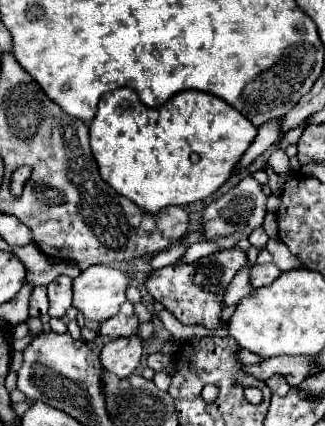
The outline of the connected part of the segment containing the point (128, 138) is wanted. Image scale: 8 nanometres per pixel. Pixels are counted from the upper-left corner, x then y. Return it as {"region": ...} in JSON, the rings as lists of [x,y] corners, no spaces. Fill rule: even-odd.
{"region":[[[131,87],[105,93],[99,99],[99,111],[89,125],[91,151],[101,177],[121,195],[131,199],[147,213],[157,213],[167,205],[189,205],[213,195],[233,175],[235,165],[253,143],[257,127],[249,123],[229,103],[201,91],[181,91],[161,107],[145,107]]]}

